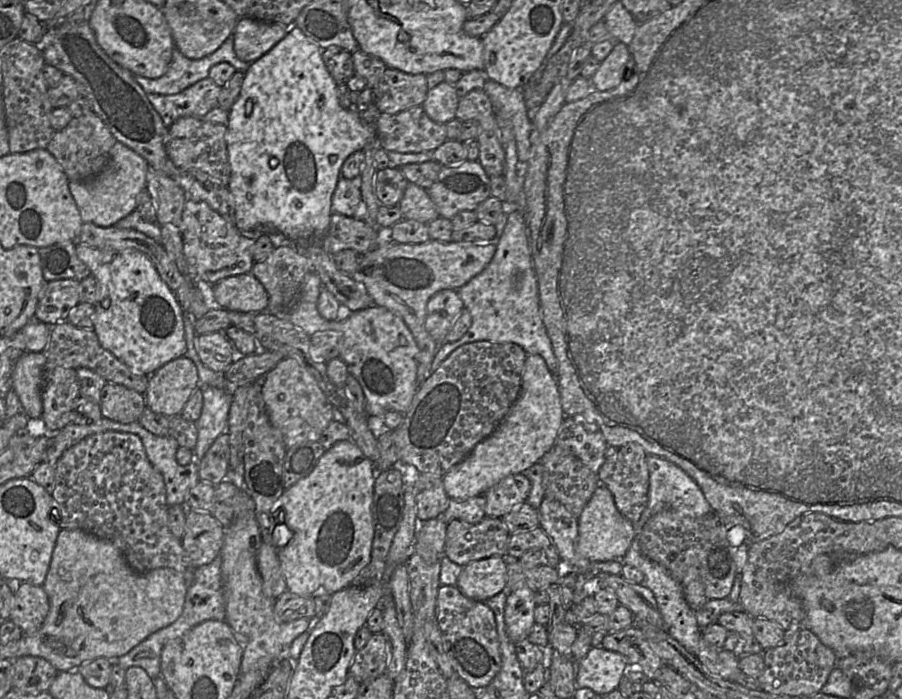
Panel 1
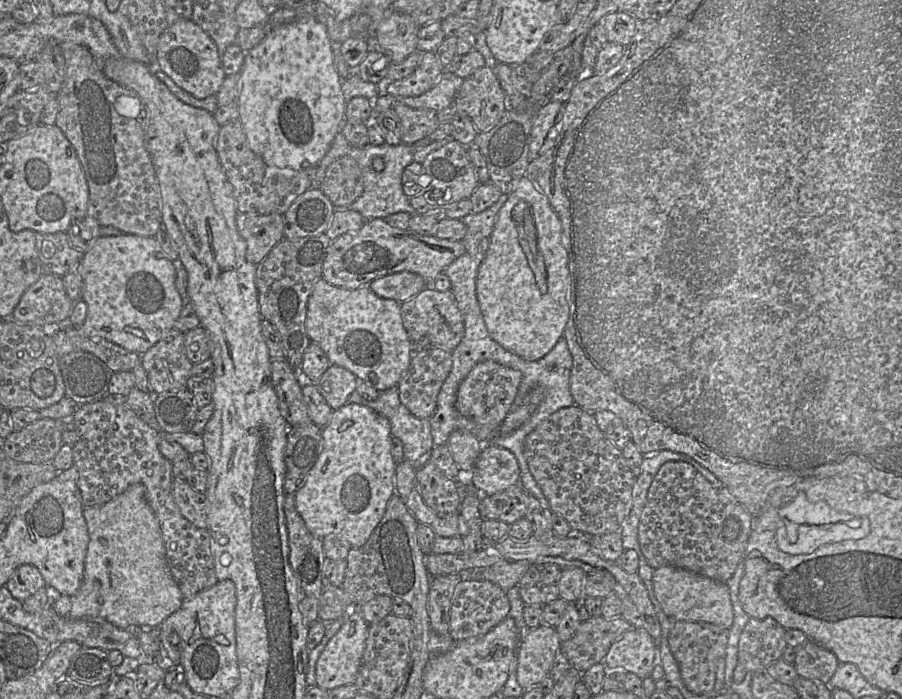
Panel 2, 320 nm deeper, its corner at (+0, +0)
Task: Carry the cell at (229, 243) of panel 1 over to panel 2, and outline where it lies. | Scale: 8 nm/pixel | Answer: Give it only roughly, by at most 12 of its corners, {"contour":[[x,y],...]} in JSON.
{"contour":[[238,213],[246,260],[257,266],[284,239],[283,215]]}

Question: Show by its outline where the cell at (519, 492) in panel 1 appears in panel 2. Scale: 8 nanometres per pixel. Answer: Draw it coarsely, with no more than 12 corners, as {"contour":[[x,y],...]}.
{"contour":[[493,443],[471,472],[472,485],[493,495],[518,484],[515,455]]}

